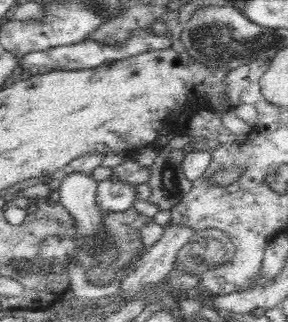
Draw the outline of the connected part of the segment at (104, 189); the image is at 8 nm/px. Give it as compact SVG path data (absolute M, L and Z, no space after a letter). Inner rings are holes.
M109 177L98 182L96 202L105 213L122 213L137 202L135 185Z

